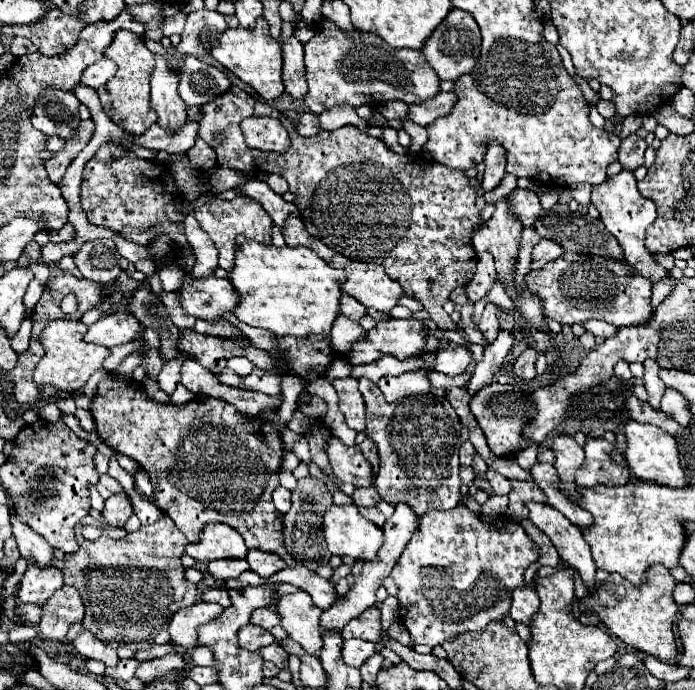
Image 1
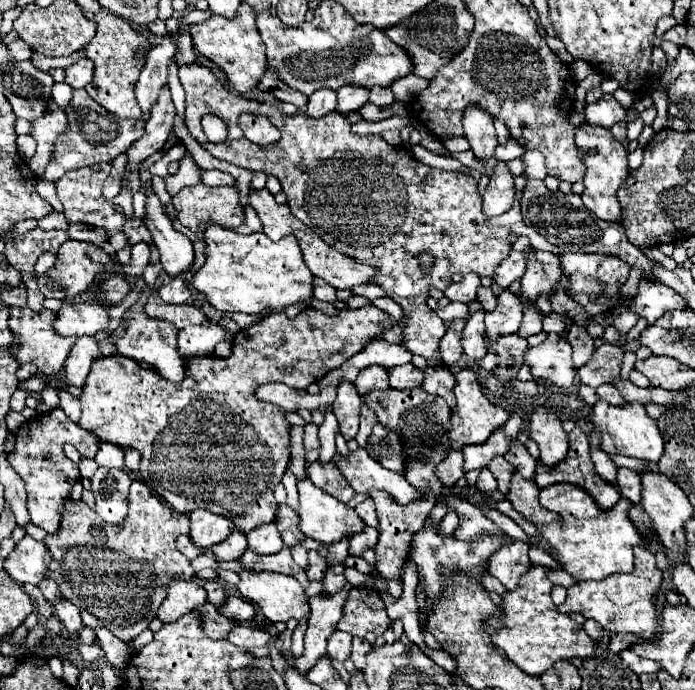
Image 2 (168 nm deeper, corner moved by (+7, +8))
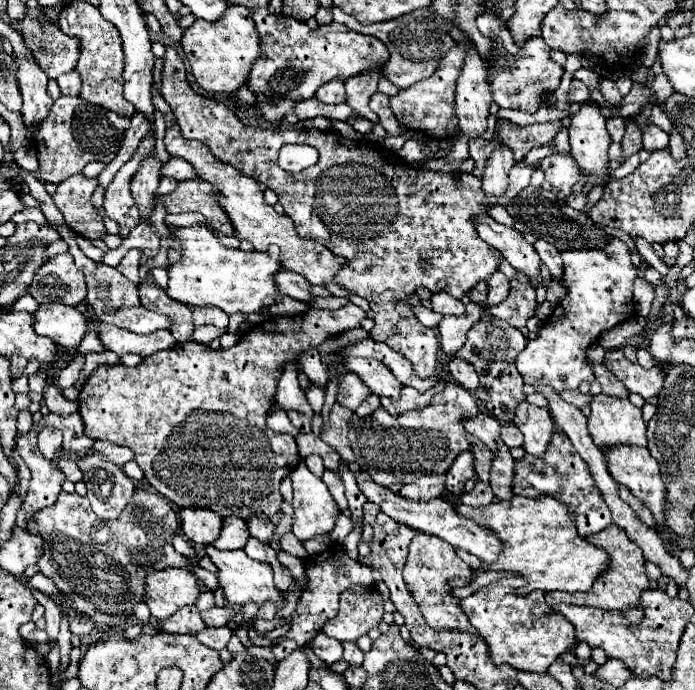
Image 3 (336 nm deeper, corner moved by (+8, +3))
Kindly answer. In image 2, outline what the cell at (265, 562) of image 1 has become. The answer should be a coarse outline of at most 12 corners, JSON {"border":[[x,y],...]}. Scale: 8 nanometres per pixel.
{"border":[[275,522],[253,528],[247,542],[257,554],[283,548]]}

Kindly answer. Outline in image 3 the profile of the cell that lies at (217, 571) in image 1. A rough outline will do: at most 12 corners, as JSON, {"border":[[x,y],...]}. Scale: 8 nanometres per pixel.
{"border":[[226,517],[222,533],[212,545],[244,549],[250,533],[244,519]]}

